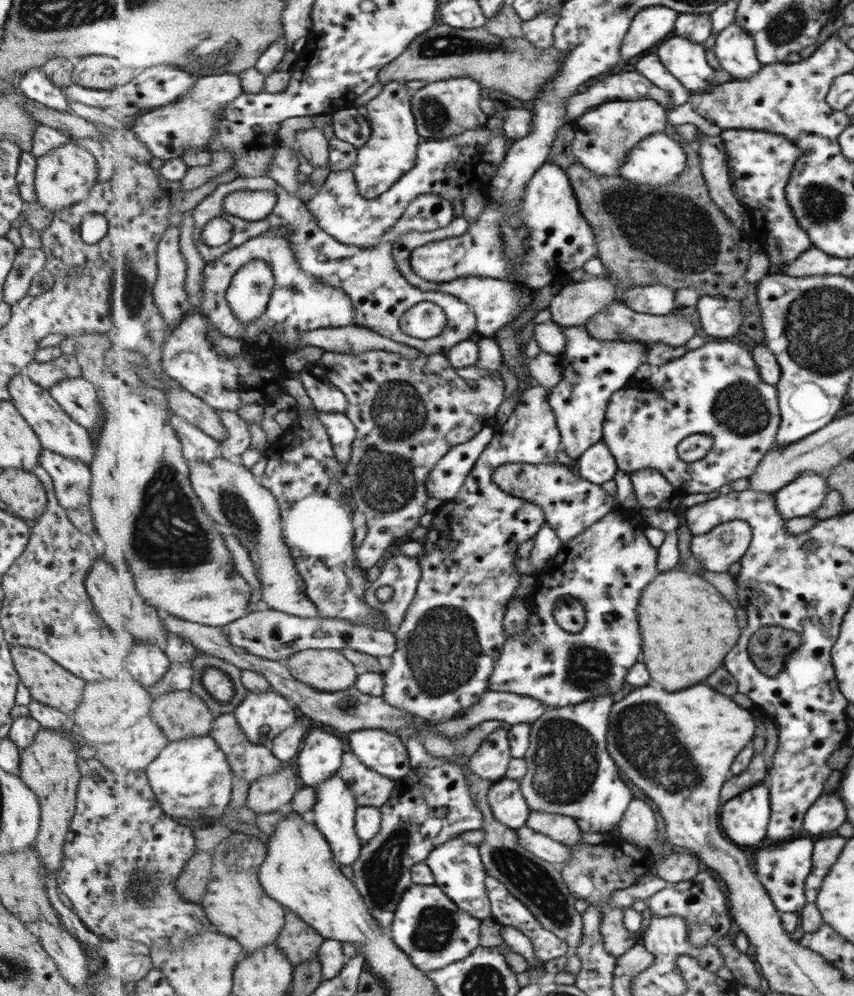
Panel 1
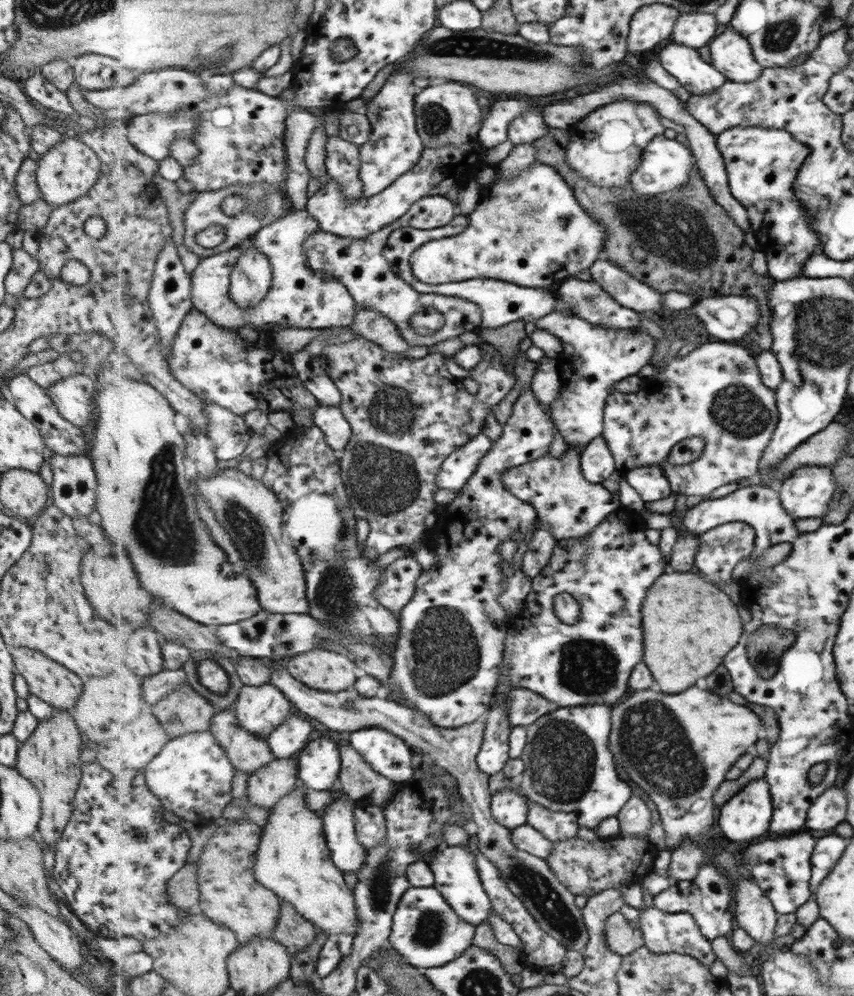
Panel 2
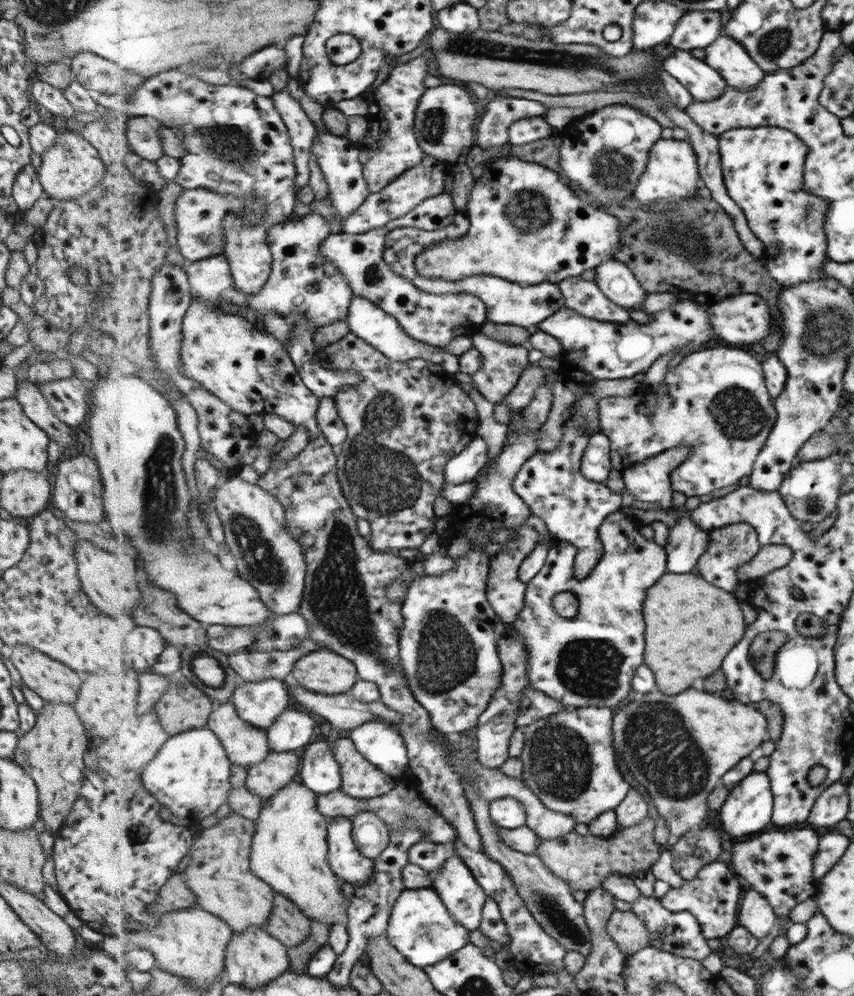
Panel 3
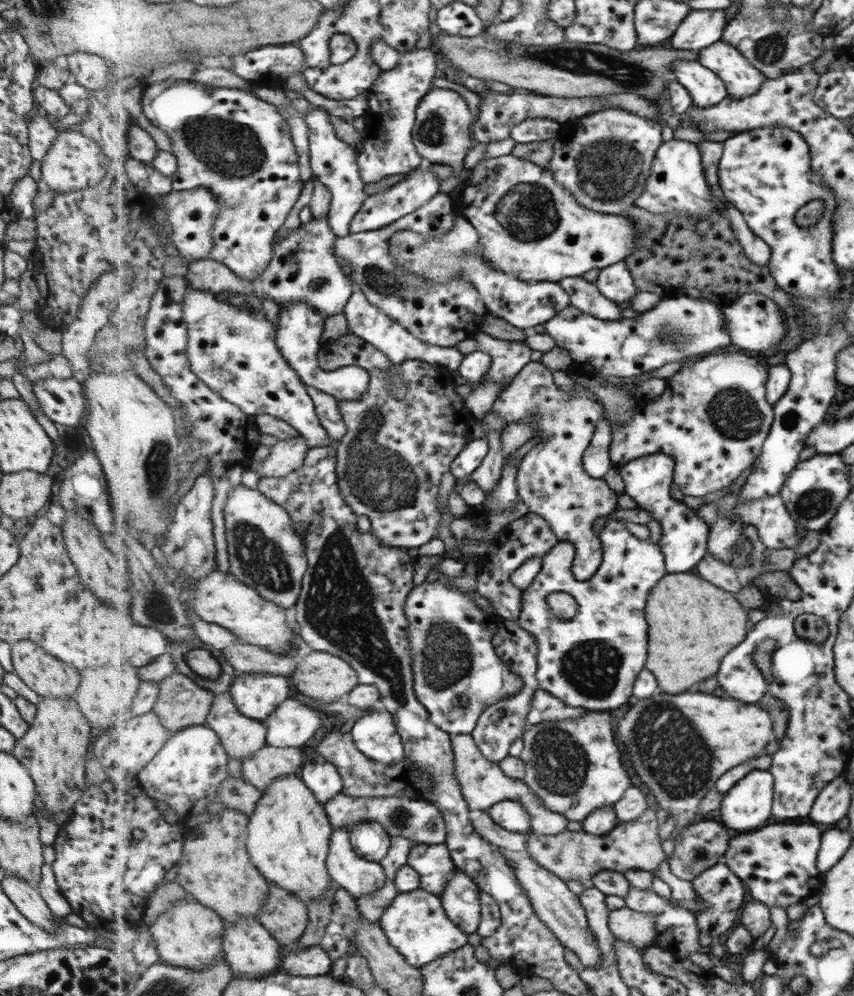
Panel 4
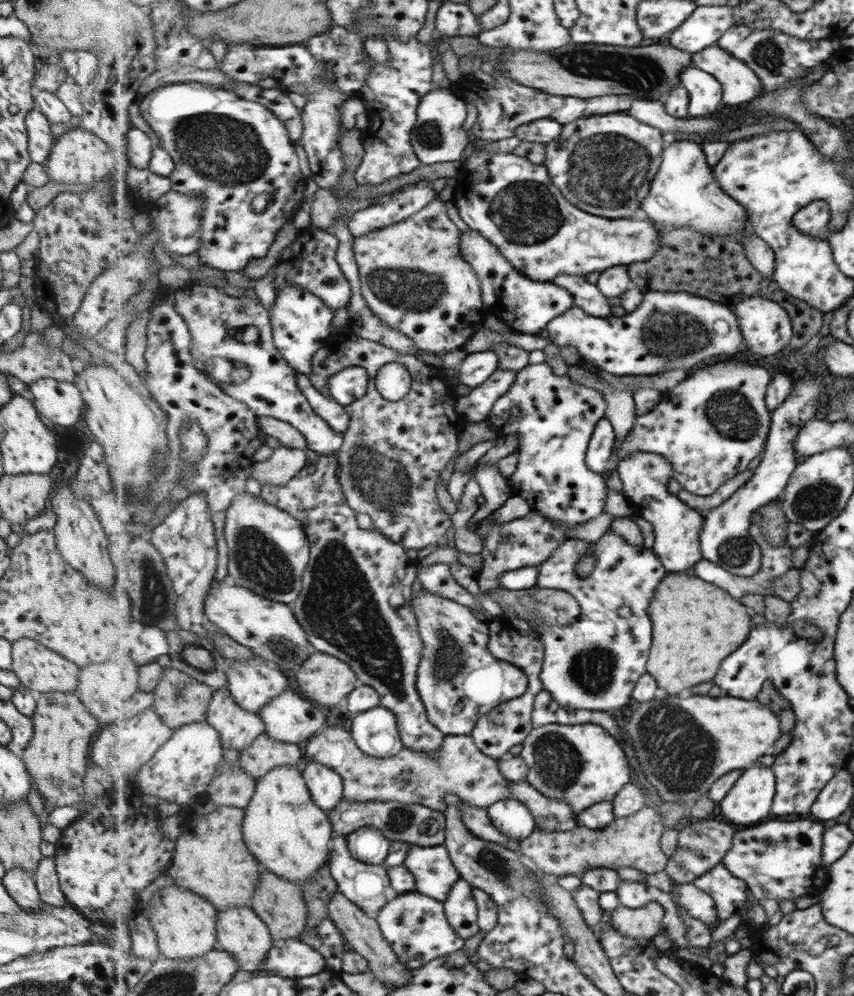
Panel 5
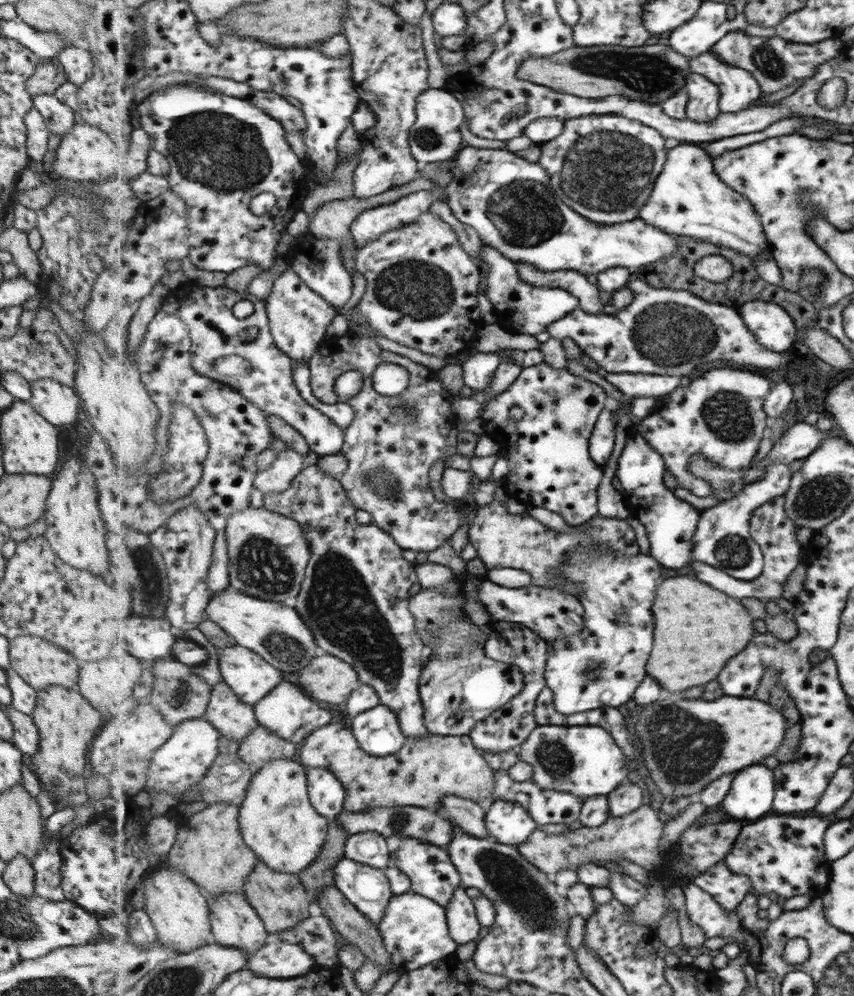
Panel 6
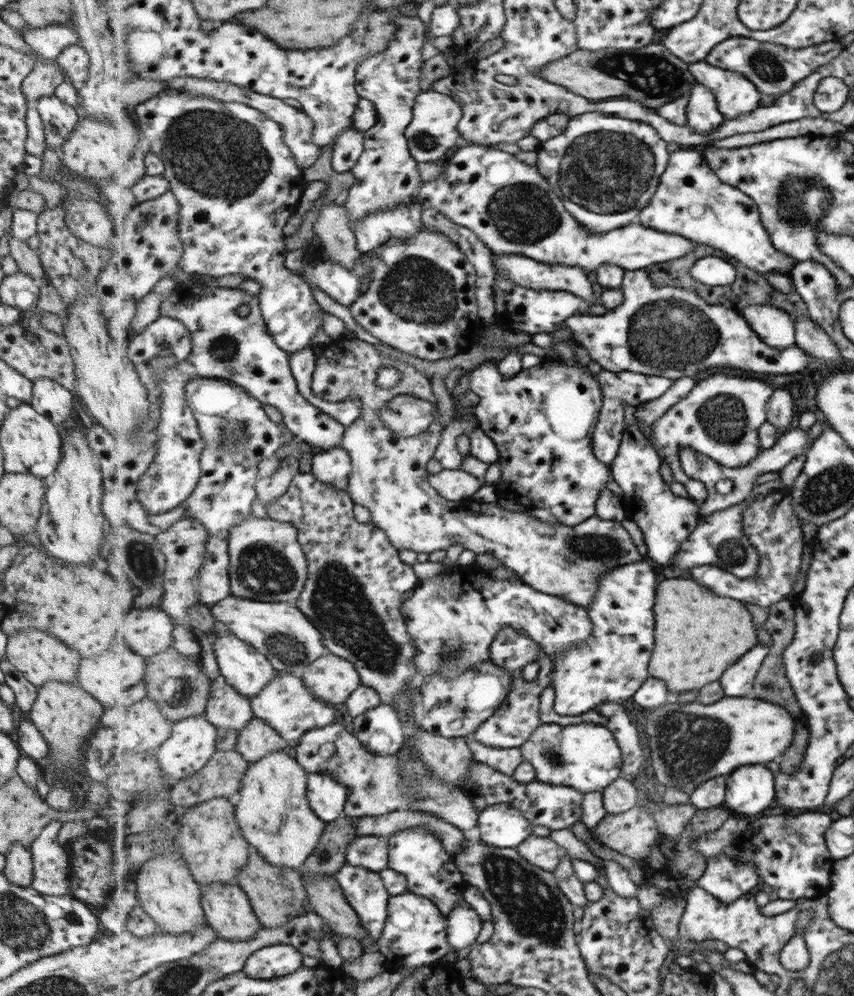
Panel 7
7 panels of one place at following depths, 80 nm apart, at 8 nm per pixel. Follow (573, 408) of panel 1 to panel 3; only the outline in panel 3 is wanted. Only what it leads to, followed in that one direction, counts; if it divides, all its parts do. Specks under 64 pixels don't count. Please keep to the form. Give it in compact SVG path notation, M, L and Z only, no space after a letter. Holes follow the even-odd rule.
M693 300L679 302L669 310L648 314L651 319L648 324L607 323L593 320L564 307L548 320L539 324L542 332L547 332L561 341L564 349L562 364L558 371L567 381L577 383L583 388L584 397L579 398L570 406L576 408L576 413L583 415L583 427L587 434L593 436L603 432L600 418L600 401L586 395L586 388L590 387L593 380L613 380L613 378L633 378L637 374L644 374L665 354L671 352L681 353L689 348L709 346L707 342L717 342L720 334L715 332L709 318L709 306L697 304Z

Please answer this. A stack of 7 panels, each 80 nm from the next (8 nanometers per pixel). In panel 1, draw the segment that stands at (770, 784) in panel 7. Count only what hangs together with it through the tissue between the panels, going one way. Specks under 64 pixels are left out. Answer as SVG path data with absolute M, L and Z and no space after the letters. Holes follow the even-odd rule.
M761 783L723 806L723 830L737 844L757 846L768 838L771 814L770 788Z

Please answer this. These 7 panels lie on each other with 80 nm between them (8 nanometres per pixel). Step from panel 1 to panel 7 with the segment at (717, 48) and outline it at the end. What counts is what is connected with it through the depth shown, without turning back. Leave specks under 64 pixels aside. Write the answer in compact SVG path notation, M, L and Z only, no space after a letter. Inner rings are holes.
M706 60L690 63L690 71L695 76L696 82L709 88L715 95L718 109L725 118L731 120L742 118L760 107L762 93L740 72L717 68Z

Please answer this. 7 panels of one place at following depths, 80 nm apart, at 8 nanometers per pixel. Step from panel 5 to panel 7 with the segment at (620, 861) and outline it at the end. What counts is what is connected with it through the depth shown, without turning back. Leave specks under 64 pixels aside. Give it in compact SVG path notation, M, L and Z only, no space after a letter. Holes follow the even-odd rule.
M641 807L623 814L609 813L598 825L588 830L596 843L639 863L653 851L653 844L662 836L653 815ZM532 835L526 843L521 844L516 850L525 860L549 872L555 872L560 862L569 858L565 848L561 848L557 842L553 842L549 837L537 835Z

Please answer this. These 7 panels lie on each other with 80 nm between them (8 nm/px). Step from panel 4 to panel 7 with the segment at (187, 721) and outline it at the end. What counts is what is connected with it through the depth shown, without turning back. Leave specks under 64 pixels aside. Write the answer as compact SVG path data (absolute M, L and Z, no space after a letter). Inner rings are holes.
M169 647L167 651L147 658L146 663L147 696L159 703L160 709L171 722L205 714L213 680L204 671L202 659L192 659Z

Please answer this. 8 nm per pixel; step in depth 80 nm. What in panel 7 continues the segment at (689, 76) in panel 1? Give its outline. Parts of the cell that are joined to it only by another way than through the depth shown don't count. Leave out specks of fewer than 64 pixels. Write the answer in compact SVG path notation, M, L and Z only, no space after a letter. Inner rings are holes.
M698 82L693 85L691 99L688 104L688 125L699 134L714 134L716 130L726 120L725 115L718 109L717 99L715 95L709 91L709 88L703 87Z

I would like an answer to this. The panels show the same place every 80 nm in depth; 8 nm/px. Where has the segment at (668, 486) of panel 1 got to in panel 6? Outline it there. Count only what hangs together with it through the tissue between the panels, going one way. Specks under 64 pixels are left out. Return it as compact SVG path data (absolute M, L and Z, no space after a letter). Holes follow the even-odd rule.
M633 431L618 458L615 475L622 485L629 507L647 529L650 540L649 554L664 568L682 573L693 562L694 536L703 511L678 497L665 486L665 470L668 468L663 454L657 452L643 435Z

